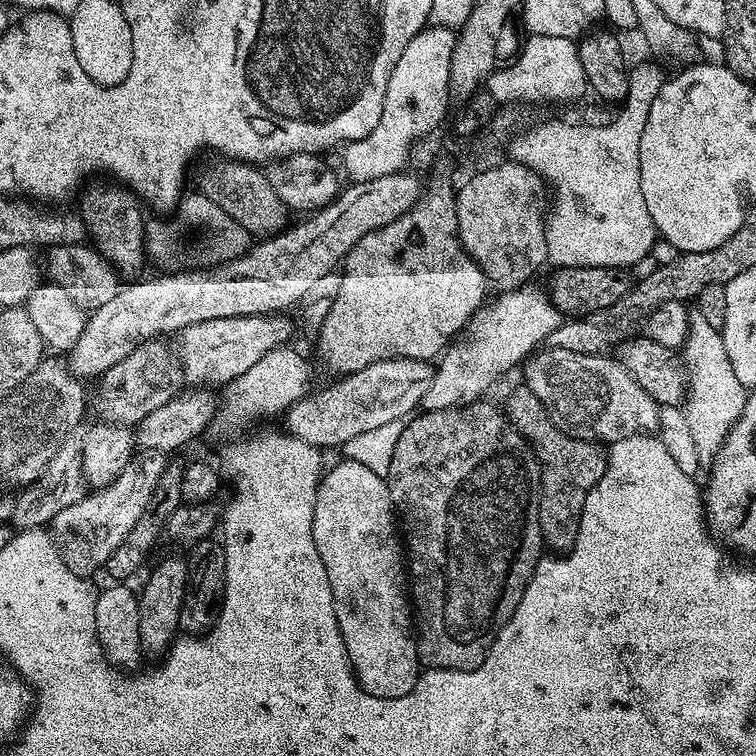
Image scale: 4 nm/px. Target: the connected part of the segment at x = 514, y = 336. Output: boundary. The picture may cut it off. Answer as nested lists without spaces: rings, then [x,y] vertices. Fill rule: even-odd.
[[[529,282],[521,288],[509,288],[501,291],[497,300],[489,299],[468,319],[460,335],[455,337],[452,343],[444,349],[435,365],[422,401],[423,407],[427,411],[457,408],[459,404],[473,404],[474,401],[485,395],[484,391],[499,376],[506,375],[515,364],[523,365],[528,357],[547,341],[548,336],[554,334],[554,330],[558,330],[558,326],[562,323],[562,313],[554,306],[551,295],[541,285],[540,288],[536,282]]]

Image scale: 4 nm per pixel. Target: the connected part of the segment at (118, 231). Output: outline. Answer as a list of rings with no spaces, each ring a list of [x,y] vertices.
[[[108,178],[85,183],[80,194],[78,211],[80,217],[84,219],[87,235],[96,251],[106,258],[108,265],[114,268],[123,279],[132,280],[139,277],[140,270],[144,262],[146,263],[144,249],[146,223],[144,224],[140,210],[139,197],[124,185]]]

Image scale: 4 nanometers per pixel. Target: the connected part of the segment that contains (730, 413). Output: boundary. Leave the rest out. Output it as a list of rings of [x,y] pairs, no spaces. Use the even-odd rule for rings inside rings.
[[[698,314],[693,315],[690,322],[688,337],[682,349],[682,363],[688,374],[689,387],[682,409],[690,424],[691,437],[694,438],[700,463],[708,466],[716,459],[722,442],[742,414],[746,389],[742,382],[738,382],[738,377],[730,366],[721,329],[710,326],[710,322]]]

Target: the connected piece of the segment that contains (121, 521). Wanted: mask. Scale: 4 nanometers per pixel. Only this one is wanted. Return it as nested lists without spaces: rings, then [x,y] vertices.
[[[155,450],[133,455],[110,485],[85,493],[83,499],[55,516],[52,523],[53,533],[57,537],[71,538],[64,545],[62,555],[75,576],[81,580],[87,579],[87,576],[98,569],[101,571],[107,565],[114,550],[122,546],[130,530],[134,530],[138,518],[148,512],[148,504],[158,486],[158,478],[162,478],[169,463],[169,457],[165,453]]]

